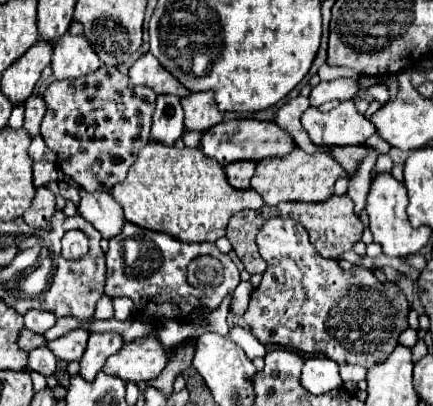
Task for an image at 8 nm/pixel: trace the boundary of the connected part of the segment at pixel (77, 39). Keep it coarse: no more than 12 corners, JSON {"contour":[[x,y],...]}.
{"contour":[[82,34],[56,40],[56,80],[86,76],[102,62]]}

